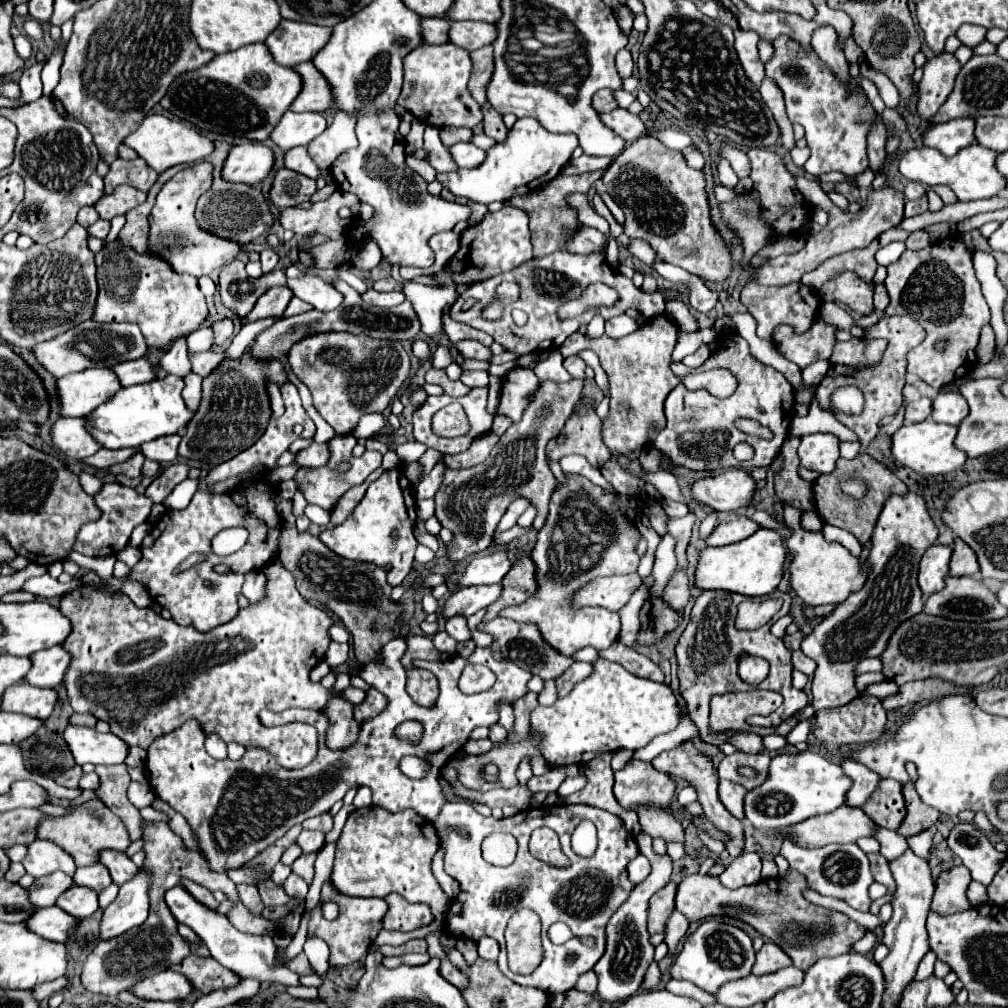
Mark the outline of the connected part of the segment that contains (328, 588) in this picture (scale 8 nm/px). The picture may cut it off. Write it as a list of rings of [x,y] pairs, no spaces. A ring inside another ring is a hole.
[[[278,494],[274,495],[276,511],[280,514],[283,522],[283,530],[279,536],[279,560],[281,564],[295,576],[295,584],[299,588],[299,594],[305,600],[313,600],[317,604],[323,604],[333,614],[337,614],[343,624],[347,626],[353,640],[353,652],[355,658],[361,664],[371,662],[383,644],[387,644],[393,634],[393,624],[399,622],[403,606],[389,600],[391,586],[385,580],[385,570],[345,560],[337,554],[333,554],[327,546],[319,542],[317,536],[309,532],[297,532],[296,518],[292,515],[292,503],[283,499]],[[377,624],[377,632],[371,630],[371,626]]]

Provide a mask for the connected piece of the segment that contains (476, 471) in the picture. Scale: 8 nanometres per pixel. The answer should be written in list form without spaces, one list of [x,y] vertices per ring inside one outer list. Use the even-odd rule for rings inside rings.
[[[545,380],[539,386],[533,402],[525,408],[521,422],[513,424],[499,438],[483,464],[469,470],[445,468],[443,482],[435,494],[435,516],[443,528],[453,532],[453,544],[447,550],[451,562],[467,560],[469,556],[489,548],[497,522],[517,496],[525,496],[537,506],[539,514],[535,518],[535,530],[545,526],[549,498],[557,488],[557,480],[545,462],[545,446],[561,432],[581,396],[583,382],[559,384]]]

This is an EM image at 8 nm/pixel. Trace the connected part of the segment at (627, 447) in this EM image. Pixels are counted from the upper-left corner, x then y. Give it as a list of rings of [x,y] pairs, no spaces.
[[[655,316],[647,320],[639,330],[633,334],[613,340],[609,336],[601,338],[585,338],[583,334],[575,332],[571,334],[563,346],[559,346],[561,352],[571,352],[571,348],[587,348],[593,350],[599,356],[601,368],[607,372],[609,382],[611,382],[611,412],[609,418],[603,422],[603,442],[611,448],[611,460],[601,468],[601,474],[615,486],[619,494],[625,496],[637,496],[645,482],[641,478],[635,478],[627,474],[617,462],[617,454],[627,454],[631,458],[637,458],[641,450],[647,444],[647,430],[649,426],[657,426],[659,430],[665,426],[665,416],[663,416],[663,402],[667,394],[681,382],[671,368],[671,352],[677,344],[677,334],[679,328],[673,324],[669,316]]]

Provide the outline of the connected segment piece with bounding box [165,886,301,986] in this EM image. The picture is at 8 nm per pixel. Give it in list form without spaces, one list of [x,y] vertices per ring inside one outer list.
[[[175,886],[171,890],[165,892],[165,900],[167,906],[171,910],[171,914],[175,916],[177,922],[187,924],[201,940],[203,944],[209,948],[211,956],[223,964],[225,968],[229,968],[231,972],[235,972],[241,978],[257,978],[261,982],[277,982],[283,986],[299,986],[299,974],[295,974],[289,968],[281,968],[275,966],[274,957],[276,947],[273,944],[273,936],[249,936],[245,932],[239,932],[225,916],[217,916],[217,912],[207,910],[203,904],[199,904],[195,898],[191,898],[191,894],[183,888],[183,886]]]

